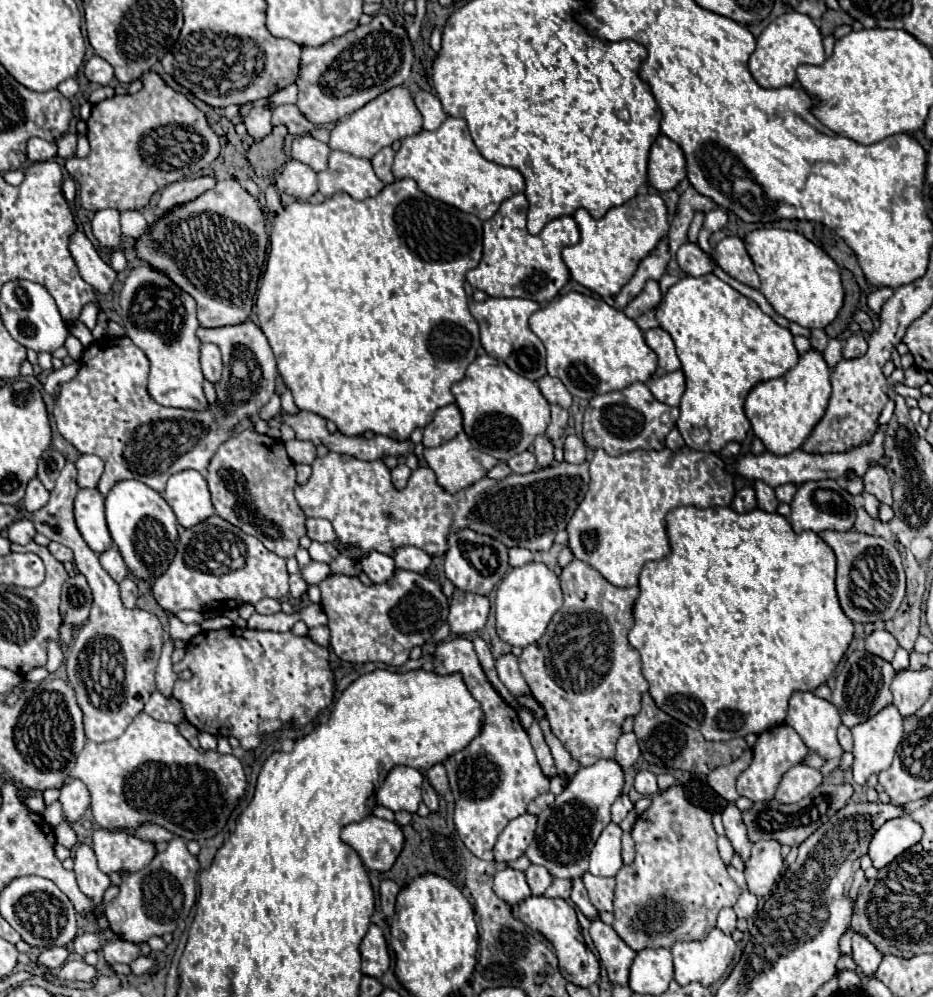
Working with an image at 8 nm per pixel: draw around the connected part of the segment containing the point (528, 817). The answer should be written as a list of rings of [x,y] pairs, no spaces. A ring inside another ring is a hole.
[[[521,814],[515,820],[511,820],[497,838],[497,844],[493,848],[495,862],[511,862],[523,856],[525,848],[533,842],[535,830],[537,830],[537,816],[533,814]]]

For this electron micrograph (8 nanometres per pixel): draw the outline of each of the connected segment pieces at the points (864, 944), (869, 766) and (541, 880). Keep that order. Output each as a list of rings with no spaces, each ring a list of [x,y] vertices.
[[[853,934],[853,960],[867,978],[875,978],[883,956],[863,934]]]
[[[889,704],[879,714],[865,720],[863,724],[853,726],[851,732],[853,732],[853,740],[855,740],[855,748],[853,748],[855,760],[853,760],[853,768],[851,768],[853,780],[863,786],[871,774],[879,774],[881,770],[889,768],[895,748],[899,746],[899,742],[903,738],[903,716],[897,712],[897,708],[893,704]]]
[[[531,864],[525,870],[525,876],[527,876],[527,884],[529,884],[533,896],[543,896],[543,892],[553,882],[553,876],[549,876],[549,870],[545,866],[539,866],[539,864]]]

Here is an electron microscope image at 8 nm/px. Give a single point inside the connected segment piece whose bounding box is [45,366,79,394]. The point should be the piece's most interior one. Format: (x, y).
(57, 377)

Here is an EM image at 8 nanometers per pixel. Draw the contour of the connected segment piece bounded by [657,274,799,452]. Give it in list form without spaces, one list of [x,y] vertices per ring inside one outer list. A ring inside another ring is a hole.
[[[705,274],[701,278],[685,276],[673,284],[657,310],[657,320],[659,326],[665,328],[675,340],[677,356],[683,364],[681,370],[687,380],[687,388],[679,404],[681,416],[677,420],[677,428],[685,444],[693,450],[719,452],[731,440],[743,442],[749,432],[749,420],[743,412],[743,404],[751,388],[755,388],[755,384],[785,376],[799,362],[799,352],[793,344],[793,334],[789,328],[779,326],[753,300],[733,290],[715,274]]]

